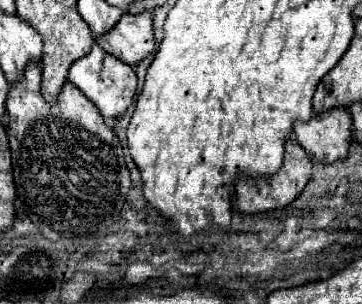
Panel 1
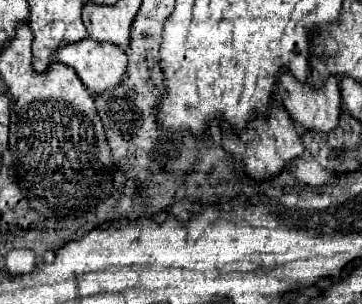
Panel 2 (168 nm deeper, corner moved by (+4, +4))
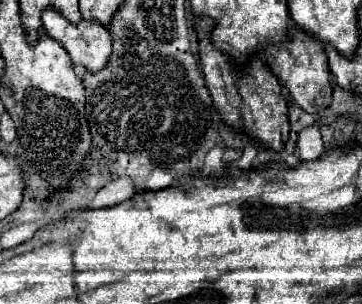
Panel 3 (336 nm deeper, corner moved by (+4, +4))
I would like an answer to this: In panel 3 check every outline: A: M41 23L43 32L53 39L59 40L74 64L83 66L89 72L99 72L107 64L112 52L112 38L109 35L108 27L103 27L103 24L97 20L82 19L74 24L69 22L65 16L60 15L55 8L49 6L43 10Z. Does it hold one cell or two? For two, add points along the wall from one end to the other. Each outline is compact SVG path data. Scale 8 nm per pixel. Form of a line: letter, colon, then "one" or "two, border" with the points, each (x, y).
A: one

